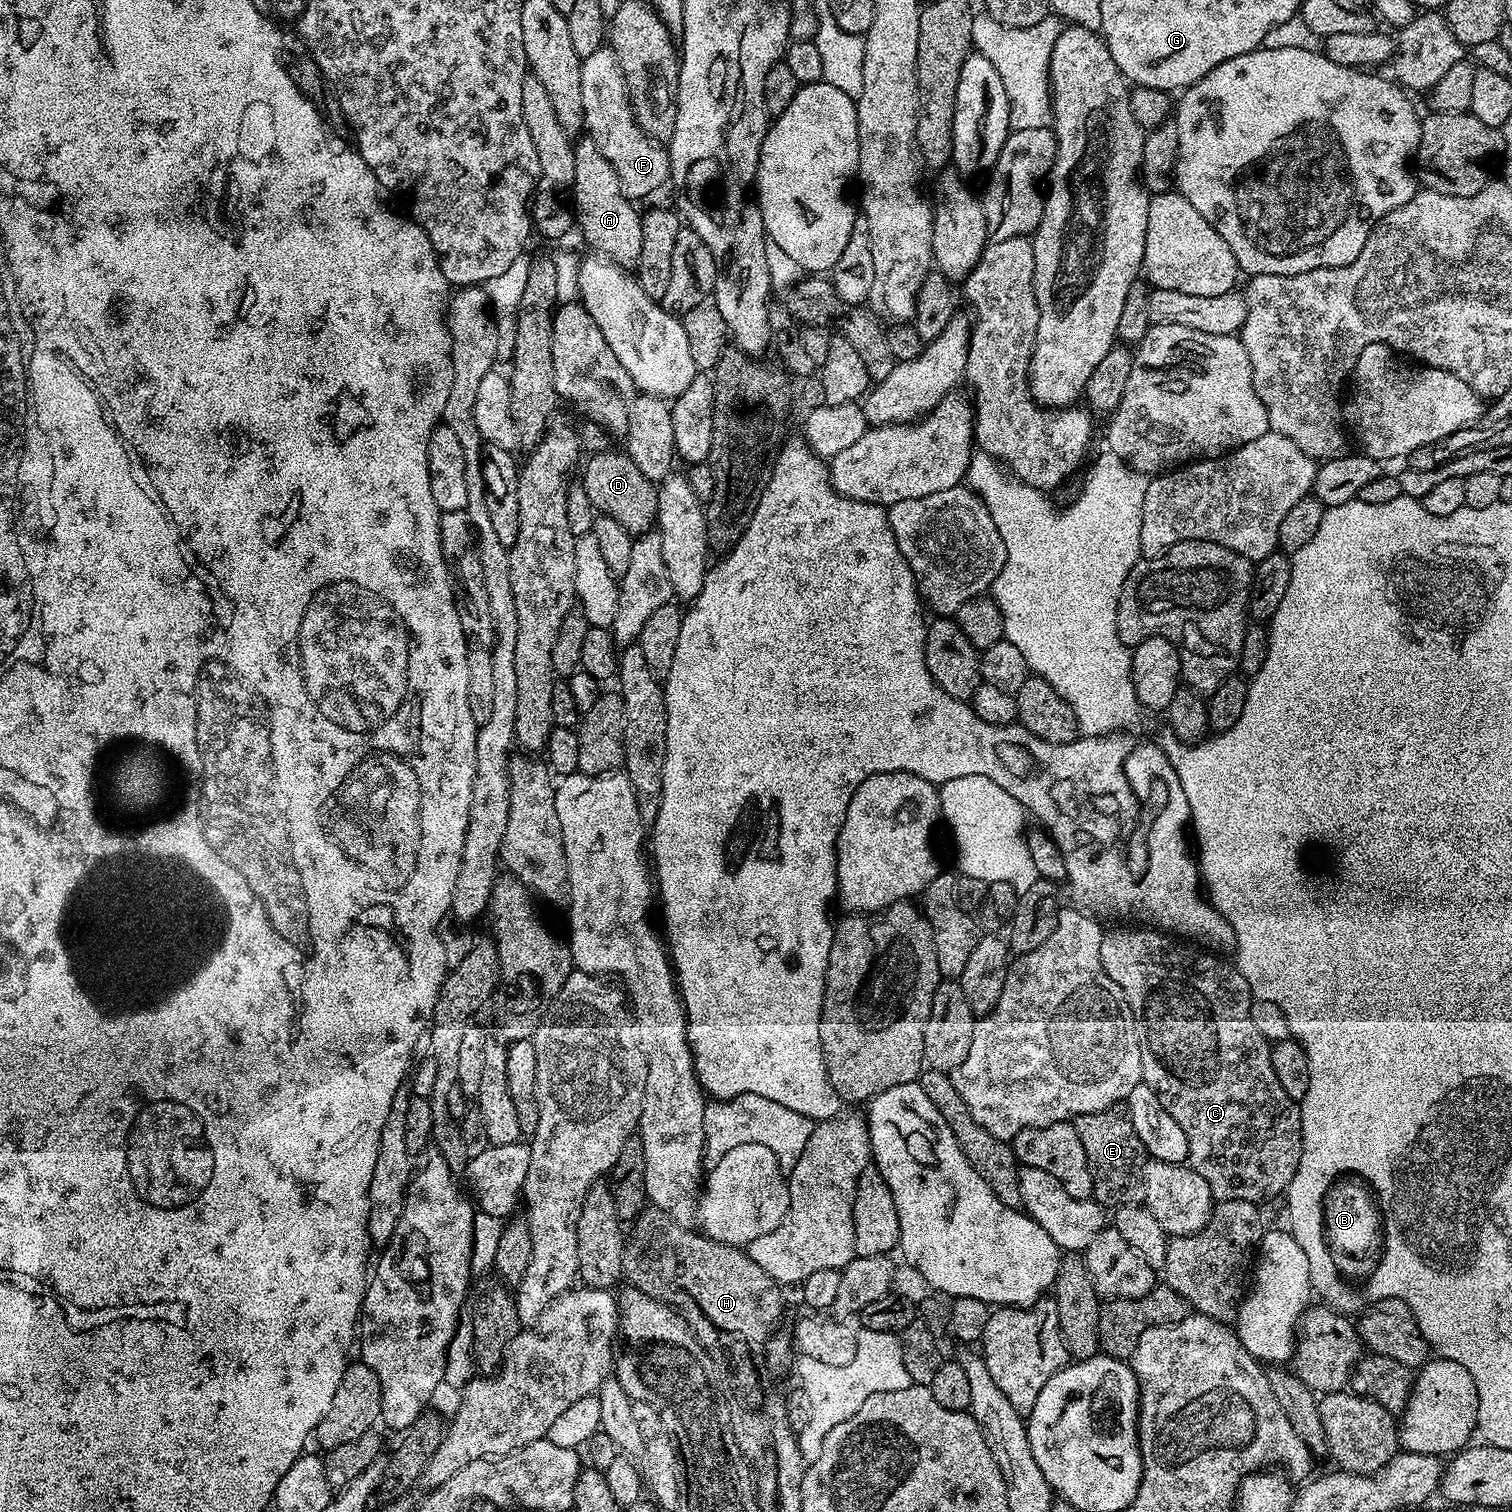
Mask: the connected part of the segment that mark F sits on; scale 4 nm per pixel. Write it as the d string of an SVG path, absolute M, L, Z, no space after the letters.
M611 46L594 50L594 54L583 57L580 62L582 70L582 110L587 135L602 150L602 158L614 166L618 174L618 182L622 182L622 194L626 194L633 202L640 202L643 196L656 192L667 185L670 180L668 170L668 150L661 141L652 140L641 130L632 113L630 98L626 90L626 78L622 78L622 66L618 66L618 54L614 54Z

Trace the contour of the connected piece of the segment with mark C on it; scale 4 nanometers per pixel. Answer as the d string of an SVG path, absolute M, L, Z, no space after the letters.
M1120 926L1118 930L1108 930L1099 947L1102 954L1102 966L1114 982L1126 994L1126 1002L1130 1002L1130 1010L1136 1019L1136 1030L1140 1033L1140 1049L1142 1050L1142 1074L1143 1083L1150 1085L1154 1094L1158 1094L1158 1102L1166 1106L1166 1114L1182 1126L1186 1133L1186 1146L1188 1147L1187 1163L1194 1171L1209 1183L1213 1197L1217 1201L1241 1200L1251 1204L1260 1204L1271 1196L1283 1197L1288 1191L1290 1182L1298 1170L1298 1158L1302 1158L1302 1122L1300 1121L1300 1109L1297 1101L1282 1090L1282 1082L1278 1082L1278 1074L1274 1074L1274 1062L1272 1061L1272 1044L1262 1034L1258 1034L1254 1022L1250 1018L1252 1001L1254 999L1246 978L1236 969L1235 963L1219 960L1219 955L1203 956L1200 952L1194 952L1193 945L1184 943L1174 936L1164 933L1156 928L1146 926Z

